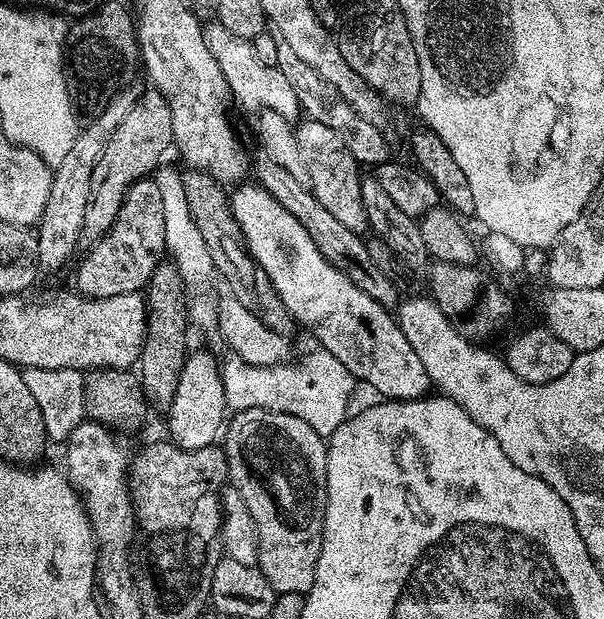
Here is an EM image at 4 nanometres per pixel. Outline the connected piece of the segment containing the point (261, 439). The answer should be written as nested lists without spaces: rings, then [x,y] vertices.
[[[253,409],[234,412],[228,418],[223,433],[223,448],[227,455],[229,468],[228,480],[232,488],[251,487],[253,491],[243,495],[243,503],[255,503],[251,519],[255,519],[257,535],[263,535],[271,541],[271,547],[277,547],[277,553],[269,553],[275,569],[273,575],[266,575],[274,593],[308,593],[315,579],[315,567],[321,554],[321,540],[325,530],[325,505],[327,495],[327,441],[320,437],[310,424],[293,415],[279,411]]]

